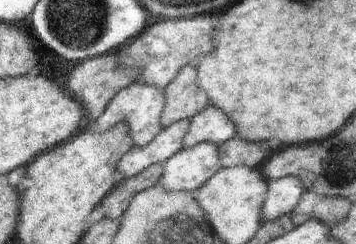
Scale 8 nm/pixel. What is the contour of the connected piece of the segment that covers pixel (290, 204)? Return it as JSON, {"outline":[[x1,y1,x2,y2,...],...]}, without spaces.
{"outline":[[294,175,271,180,269,193,263,202,263,221,273,221,278,217,290,214,301,194,305,192,303,182]]}

